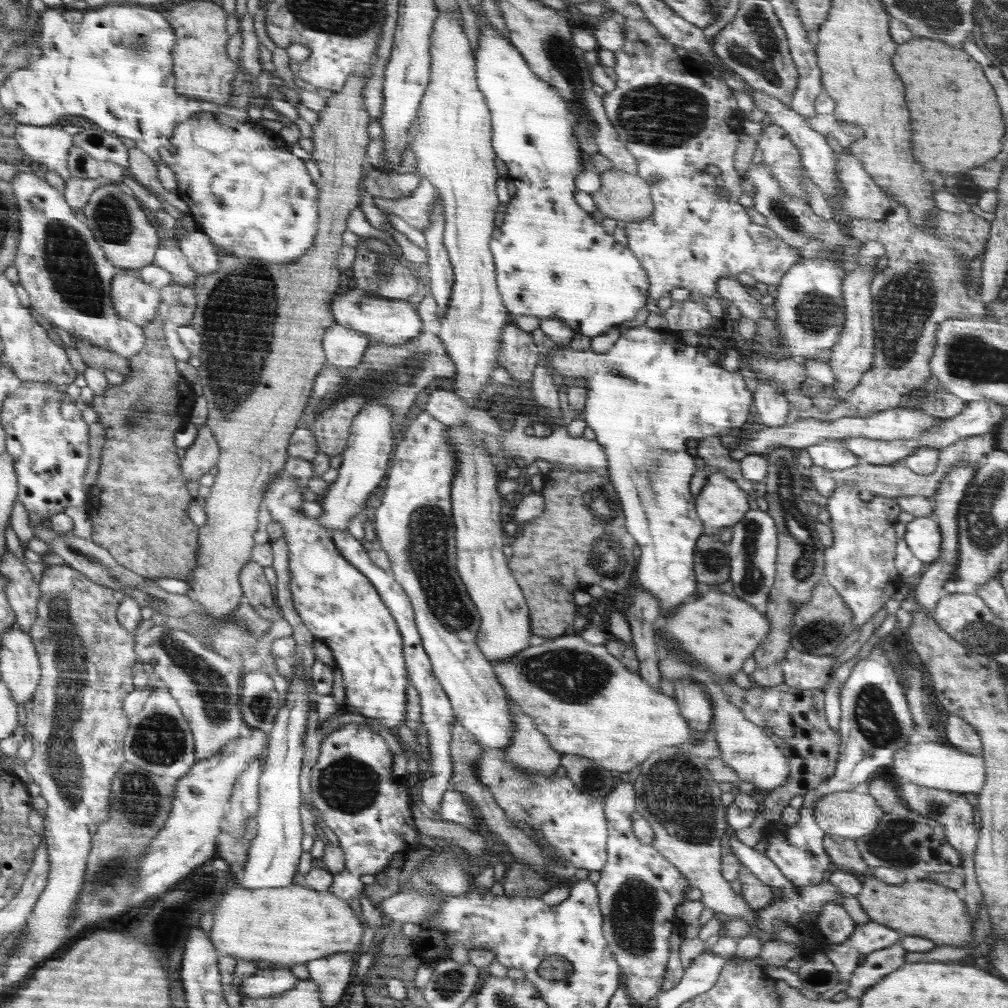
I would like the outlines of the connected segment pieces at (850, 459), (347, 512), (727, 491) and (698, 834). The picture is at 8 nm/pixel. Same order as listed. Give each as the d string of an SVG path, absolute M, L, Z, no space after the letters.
M821 439L807 446L813 465L828 470L850 469L858 464L858 455L854 454L840 439Z
M376 400L364 405L361 413L352 422L348 448L342 452L342 466L338 468L338 479L330 484L328 490L319 500L324 512L318 521L329 530L330 534L338 529L348 531L350 521L358 516L362 505L366 504L368 494L378 486L386 475L388 462L392 454L392 409Z
M714 472L709 477L708 484L696 498L698 514L701 515L701 521L705 523L706 534L717 536L720 530L726 528L731 530L750 510L750 498L736 480L718 472Z
M676 745L660 749L642 763L640 774L633 782L637 794L635 812L653 829L653 848L678 867L694 889L703 891L700 901L704 903L704 908L711 908L725 918L742 918L753 926L756 912L744 902L744 897L730 888L730 881L720 874L720 840L728 826L727 808L720 802L722 792L718 782L710 782L710 772L704 766L704 758L680 752Z

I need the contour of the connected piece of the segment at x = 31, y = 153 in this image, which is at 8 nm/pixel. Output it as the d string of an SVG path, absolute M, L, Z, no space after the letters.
M22 124L18 126L15 138L28 160L43 163L49 170L60 172L67 181L73 177L69 160L75 137L65 130L65 126Z

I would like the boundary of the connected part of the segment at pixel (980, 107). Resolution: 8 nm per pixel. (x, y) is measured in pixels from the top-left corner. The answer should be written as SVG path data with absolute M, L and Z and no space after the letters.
M918 38L902 44L902 50L894 54L894 66L898 66L898 74L906 82L906 98L910 98L910 114L914 114L914 158L922 166L934 168L946 178L962 170L978 168L1000 152L1000 138L1004 136L1000 106L976 60L958 48L946 46L946 42L942 44L942 40L938 42L938 38Z

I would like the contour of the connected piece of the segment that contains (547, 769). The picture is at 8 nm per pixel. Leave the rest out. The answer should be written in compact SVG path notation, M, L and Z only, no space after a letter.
M507 698L514 716L514 738L503 750L506 762L512 762L526 774L555 776L561 765L561 754L553 749L546 735L537 729L537 723L520 709L512 698Z

